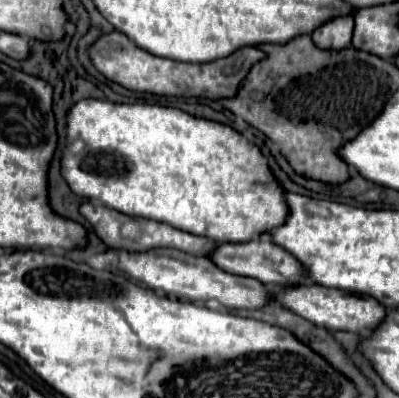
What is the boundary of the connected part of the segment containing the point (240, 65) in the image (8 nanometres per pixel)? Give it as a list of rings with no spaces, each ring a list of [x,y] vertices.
[[[111,31],[109,35],[101,35],[89,47],[89,57],[99,73],[131,91],[147,91],[155,95],[177,95],[177,97],[223,99],[233,97],[237,93],[237,85],[247,75],[251,65],[263,59],[265,55],[255,47],[241,47],[229,57],[221,57],[209,63],[181,63],[173,59],[155,57],[133,45],[133,41],[127,39],[123,33]]]

